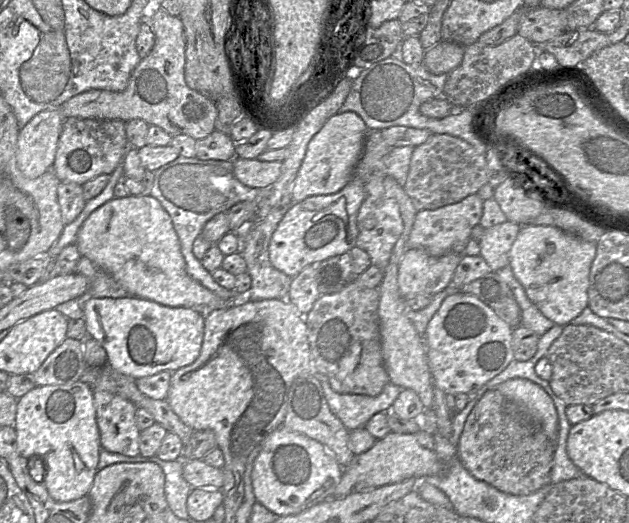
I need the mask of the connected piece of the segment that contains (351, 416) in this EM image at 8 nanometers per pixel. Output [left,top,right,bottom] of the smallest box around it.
[318,375,403,432]

